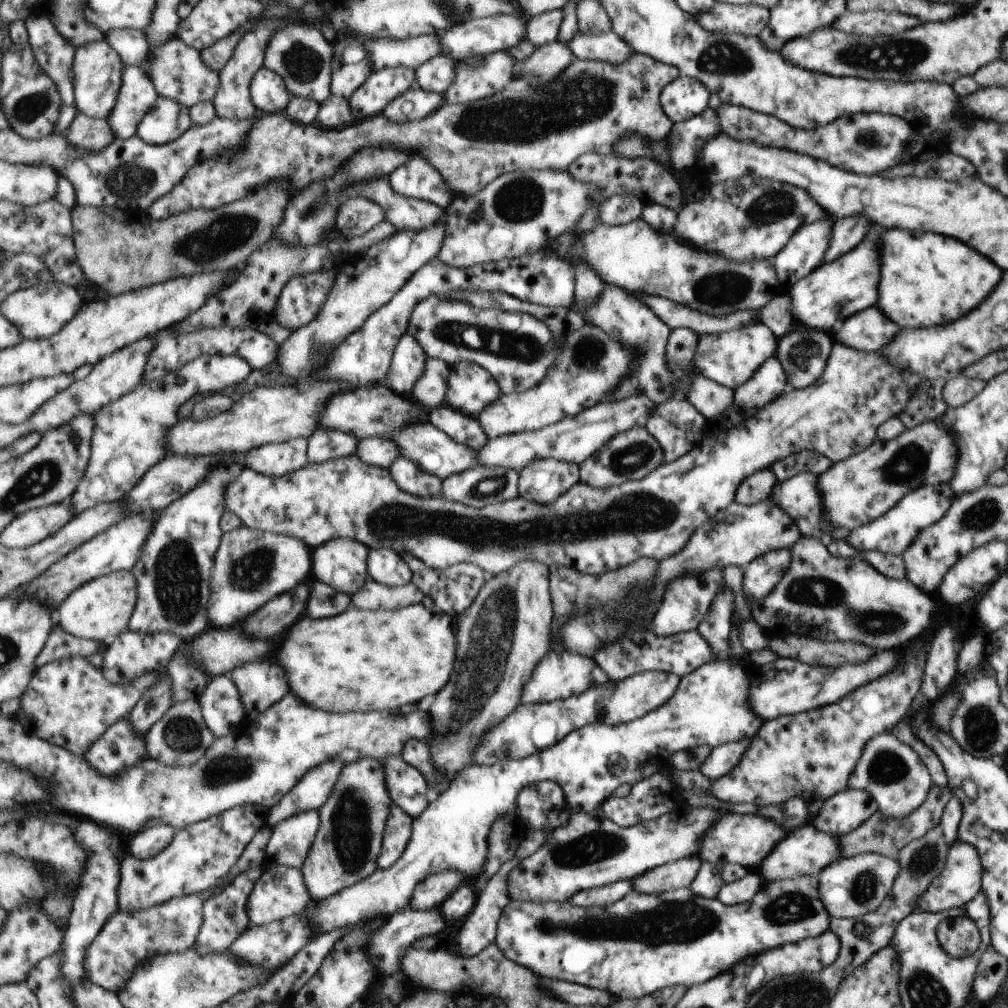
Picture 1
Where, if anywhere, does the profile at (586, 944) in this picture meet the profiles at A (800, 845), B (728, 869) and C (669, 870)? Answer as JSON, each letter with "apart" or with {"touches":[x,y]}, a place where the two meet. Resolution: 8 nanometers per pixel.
{"A":{"touches":[790,878]},"B":{"touches":[698,895]},"C":{"touches":[660,892]}}

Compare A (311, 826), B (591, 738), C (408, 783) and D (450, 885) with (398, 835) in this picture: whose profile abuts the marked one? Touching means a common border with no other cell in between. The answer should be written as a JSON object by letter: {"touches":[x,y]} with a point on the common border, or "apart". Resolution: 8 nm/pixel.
{"A":"apart","B":{"touches":[404,852]},"C":{"touches":[404,810]},"D":"apart"}

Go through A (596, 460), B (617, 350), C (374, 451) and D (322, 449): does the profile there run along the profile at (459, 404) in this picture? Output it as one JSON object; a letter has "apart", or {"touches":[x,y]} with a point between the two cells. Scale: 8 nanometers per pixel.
{"A":"apart","B":{"touches":[490,405]},"C":"apart","D":"apart"}

